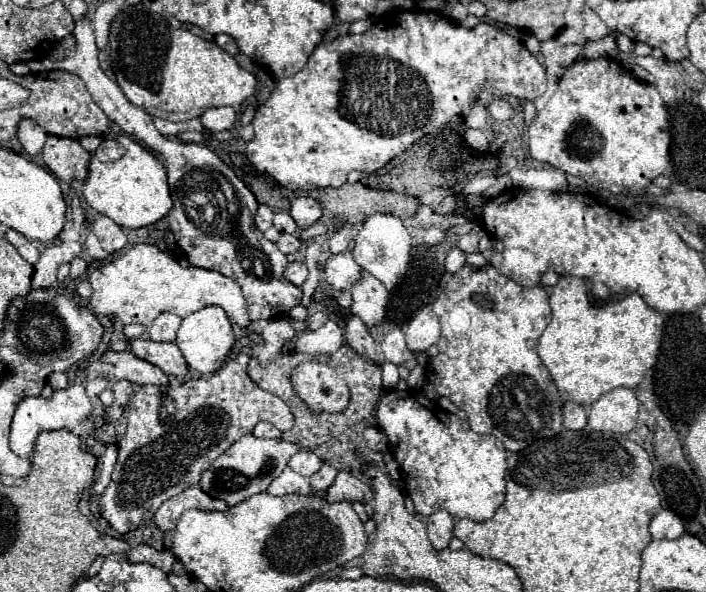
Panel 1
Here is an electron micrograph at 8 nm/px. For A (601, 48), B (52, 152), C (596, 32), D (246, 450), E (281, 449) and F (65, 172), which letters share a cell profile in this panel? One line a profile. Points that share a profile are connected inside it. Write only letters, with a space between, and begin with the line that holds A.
A
B F
C
D E

